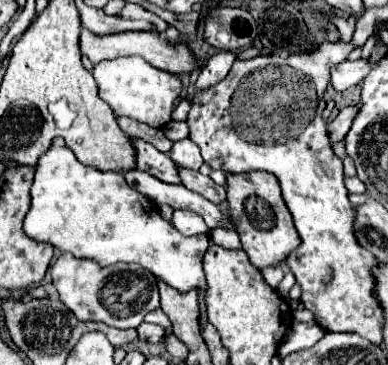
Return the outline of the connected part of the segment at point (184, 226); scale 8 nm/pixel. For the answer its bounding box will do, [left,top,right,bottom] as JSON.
[171,210,209,236]

